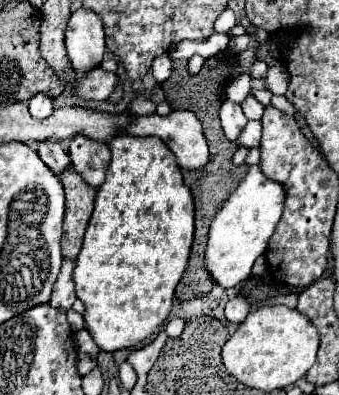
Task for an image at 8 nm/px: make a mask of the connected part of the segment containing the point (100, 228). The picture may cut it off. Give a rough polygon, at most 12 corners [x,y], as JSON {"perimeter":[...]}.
{"perimeter":[[116,135],[72,275],[102,351],[168,319],[192,193]]}

